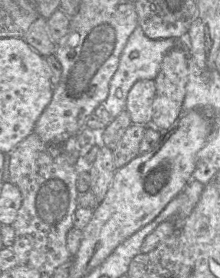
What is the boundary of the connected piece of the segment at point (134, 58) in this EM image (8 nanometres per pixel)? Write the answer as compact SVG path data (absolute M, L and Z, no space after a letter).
M139 26L133 31L121 53L118 68L109 83L109 94L103 102L111 119L117 117L125 109L128 93L134 83L139 80L154 80L160 71L164 56L171 49L183 45L183 39L150 39Z

